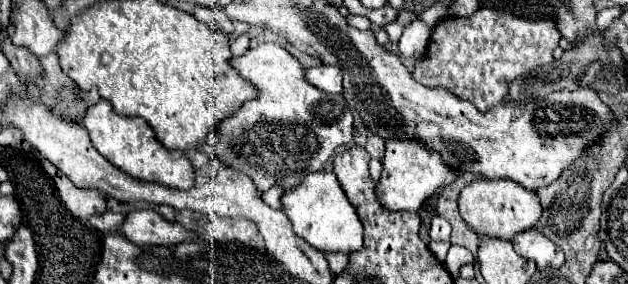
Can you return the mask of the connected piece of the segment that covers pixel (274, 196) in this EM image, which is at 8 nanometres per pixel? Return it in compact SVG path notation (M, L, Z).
M271 187L267 193L261 195L261 199L263 199L269 207L281 207L281 195L283 195L283 189Z

